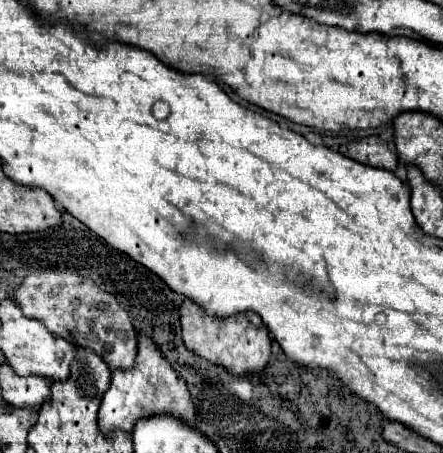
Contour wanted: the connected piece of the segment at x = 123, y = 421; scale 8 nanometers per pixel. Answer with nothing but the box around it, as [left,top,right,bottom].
[99,335,195,435]

